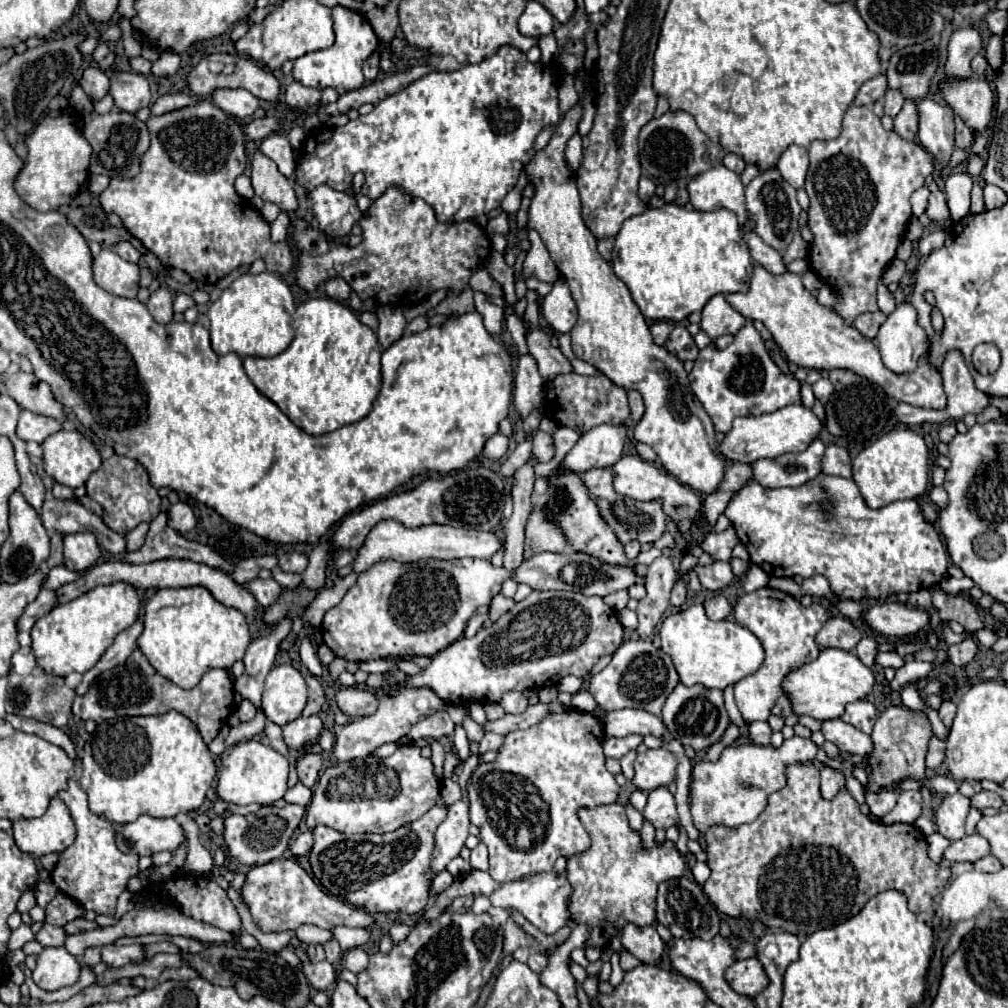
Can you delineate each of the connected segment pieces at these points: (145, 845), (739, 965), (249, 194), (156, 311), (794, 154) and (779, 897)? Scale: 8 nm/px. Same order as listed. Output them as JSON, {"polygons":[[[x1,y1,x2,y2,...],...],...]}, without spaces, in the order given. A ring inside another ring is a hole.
{"polygons":[[[139,816,135,822,117,826,117,848,125,854,153,856,161,850,173,850,185,842,183,828,173,818]],[[757,958,737,960,733,966,727,968,725,978,735,992,749,998,757,996,761,990,765,990,765,986,769,986,769,978]],[[244,173,237,177,234,187,236,192,246,199,251,199,255,194,250,177]],[[161,284,159,290,151,292,147,300,147,308,159,324,167,324,173,320,173,294,165,284]],[[789,146,779,162,777,162,777,168,781,172,781,176,793,186,793,188,803,188,803,182,805,182,805,174,807,174,807,168,809,168,809,158,807,158,807,148,801,148,801,146]],[[813,762,787,766,785,776,785,788,769,794,765,810,753,822,737,828,711,826,703,832,707,866,711,868,705,894,721,914,759,920,767,928,805,938,857,916,869,898,885,890,901,890,907,896,909,910,915,914,939,908,941,890,945,890,951,870,941,868,927,856,927,842,921,830,913,824,887,826,871,822,861,814,859,804,847,788,839,790,835,798,825,800,819,792,819,770]]]}

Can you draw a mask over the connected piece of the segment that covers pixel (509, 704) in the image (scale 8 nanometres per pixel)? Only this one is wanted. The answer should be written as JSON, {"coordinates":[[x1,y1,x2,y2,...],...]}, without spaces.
{"coordinates":[[509,692,509,694,503,694,503,700,499,702,507,714,521,714,527,710,529,706,529,700,523,692]]}

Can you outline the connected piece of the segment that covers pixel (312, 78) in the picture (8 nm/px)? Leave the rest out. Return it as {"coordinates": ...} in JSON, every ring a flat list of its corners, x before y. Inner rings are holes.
{"coordinates":[[335,6,331,10,331,18,335,44,325,48,325,50,309,52,309,54,297,58,295,66,293,66,293,78,297,82,301,82,303,86,309,86,309,88,317,88,317,90,335,88,339,94,345,94,345,92,357,90,365,84,365,76,363,76,361,68,363,68,363,62,377,50,379,38,375,34,375,30,371,28,369,20,355,10]]}

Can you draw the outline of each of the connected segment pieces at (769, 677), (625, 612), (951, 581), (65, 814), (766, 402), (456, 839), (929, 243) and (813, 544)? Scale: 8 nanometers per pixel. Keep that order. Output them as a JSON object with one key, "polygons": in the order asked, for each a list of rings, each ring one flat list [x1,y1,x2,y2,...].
{"polygons":[[[765,586,739,598,739,602,733,608,733,616,741,626,749,628,759,638,765,650,765,660,761,668,755,674,749,674,735,684,735,702,745,722,755,722,755,720,765,722,771,714,775,700,783,692,781,690,783,678,793,668,799,668,801,664,807,664,809,660,815,660,819,656,819,646,815,642,815,636,817,630,821,630,821,626,829,620,829,610,817,602,805,608,793,596]],[[623,608,623,610,619,610,619,622,621,622,621,626,625,626,627,630,635,630,637,628,637,614,633,612,633,610,629,610,629,608]],[[947,576,939,586,941,586,941,590,947,592,947,594,967,594,967,592,975,586,975,582,973,582,971,578,967,578,967,576,963,576,963,578]],[[53,798,49,808,39,818,19,818,13,822,13,836,21,852,33,856,45,856,51,852,63,852,75,840,75,824,67,806]],[[747,320,747,324,739,330,735,340,727,348,719,350,715,344,705,346,695,360,695,366,689,374,689,382,695,398,711,416,715,430,723,434,731,430,731,424,737,416,769,414,783,406,801,402,801,384,775,366,775,362,765,350,763,338,753,328,751,320]],[[459,800,449,806,449,814,445,822,435,832,435,854,431,868,435,872,445,870,445,866,459,856,467,836,469,836,469,804]],[[937,228,935,232,923,236,923,238,919,240,919,252,921,252,921,256,927,258,933,250,939,250,939,248,943,246,945,238,947,238,947,232,943,232,941,228]],[[821,474,817,478,813,478,811,482,799,486,799,488,765,488,761,486,759,482,751,480,747,482,739,492,733,494,733,498,729,500,727,508,725,508,725,516,733,522,733,528,737,530,737,536,739,540,743,542,743,546,747,548,749,556,751,556,751,562,755,562,761,570,765,570,769,576,801,576,801,578,811,578,815,574,821,574,829,580,831,584,831,590,835,592,837,598,849,598,849,600,869,600,869,598,877,598,877,600,883,600,887,598,889,594,897,594,897,592,917,592,921,588,929,588,937,582,941,582,941,578,947,576,947,554,943,554,943,542,937,534,937,530,923,518,921,514,921,508,915,500,901,500,901,502,891,502,889,506,881,508,881,510,871,510,865,500,861,498,859,494,859,488,853,480,847,480,847,478,841,478,841,476,827,476,827,474]]]}

